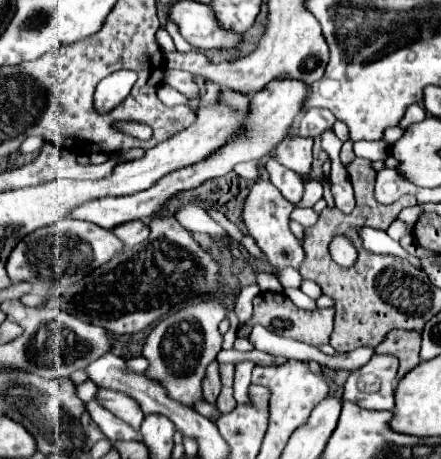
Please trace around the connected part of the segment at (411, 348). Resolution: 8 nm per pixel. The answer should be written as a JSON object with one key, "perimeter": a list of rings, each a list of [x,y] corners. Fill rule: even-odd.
{"perimeter":[[[396,329],[386,335],[386,339],[376,347],[376,353],[390,353],[400,359],[400,369],[398,369],[398,379],[402,379],[410,369],[414,369],[420,359],[420,331],[404,331]]]}

